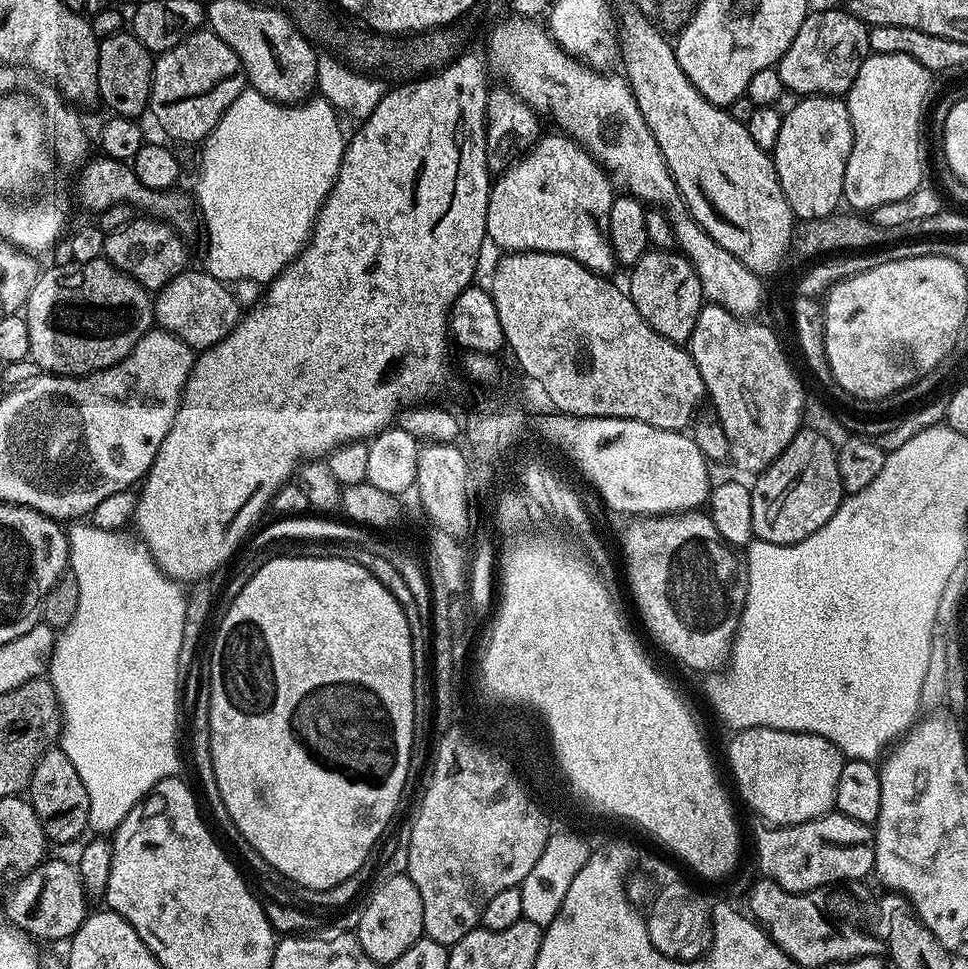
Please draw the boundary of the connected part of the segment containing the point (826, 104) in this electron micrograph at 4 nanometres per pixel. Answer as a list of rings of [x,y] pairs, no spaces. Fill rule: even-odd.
[[[806,96],[783,113],[782,130],[772,149],[772,165],[797,221],[826,218],[841,207],[844,199],[846,162],[852,149],[852,123],[848,105],[839,96]]]

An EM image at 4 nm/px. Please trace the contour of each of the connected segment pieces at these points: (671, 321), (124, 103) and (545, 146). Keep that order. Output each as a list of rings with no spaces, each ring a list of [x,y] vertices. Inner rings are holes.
[[[649,250],[642,254],[642,258],[638,258],[636,264],[631,265],[629,272],[632,273],[628,276],[626,291],[629,298],[634,302],[638,314],[642,314],[642,318],[648,325],[658,334],[662,334],[662,338],[666,338],[670,342],[681,346],[687,345],[694,334],[694,322],[698,322],[698,314],[706,303],[706,297],[702,290],[702,282],[698,278],[698,274],[694,270],[692,263],[679,250],[670,252]]]
[[[121,30],[103,37],[98,44],[98,90],[103,107],[109,109],[109,113],[118,116],[139,117],[139,112],[149,107],[152,99],[152,65],[154,63],[153,53],[143,44],[137,36],[133,36],[131,31]]]
[[[548,134],[541,135],[540,141],[532,147],[532,151],[519,157],[505,171],[503,174],[495,177],[494,183],[491,185],[488,194],[488,209],[486,210],[486,226],[488,227],[487,239],[492,240],[498,247],[504,248],[505,253],[510,252],[560,252],[563,256],[573,256],[578,263],[585,264],[592,272],[603,273],[604,267],[609,263],[613,263],[614,257],[612,249],[606,243],[606,224],[603,219],[592,221],[588,216],[600,216],[600,218],[606,218],[610,214],[610,206],[614,199],[614,189],[612,181],[608,179],[607,172],[600,167],[600,163],[595,160],[592,155],[584,148],[580,147],[575,140],[571,140],[569,136],[563,134],[555,134],[556,136],[548,136]]]

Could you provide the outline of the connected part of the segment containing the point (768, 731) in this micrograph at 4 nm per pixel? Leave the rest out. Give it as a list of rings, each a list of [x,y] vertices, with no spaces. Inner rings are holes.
[[[741,728],[728,744],[728,764],[740,796],[772,826],[801,824],[826,816],[836,807],[844,753],[821,736],[773,728]]]

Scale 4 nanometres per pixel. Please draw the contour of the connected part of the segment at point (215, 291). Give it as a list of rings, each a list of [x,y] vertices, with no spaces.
[[[207,270],[178,273],[154,296],[154,320],[163,331],[177,336],[193,350],[203,350],[222,342],[234,328],[242,315],[242,308],[236,305],[227,283],[211,276]]]

